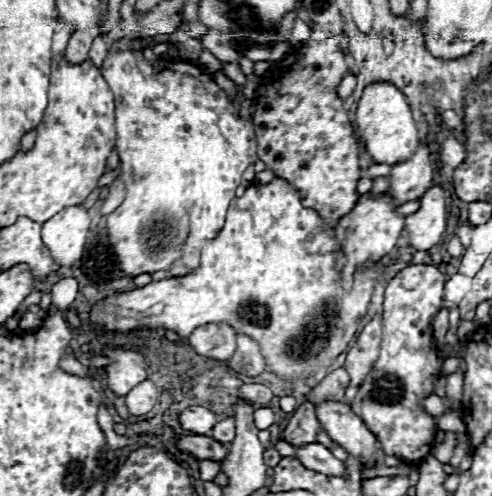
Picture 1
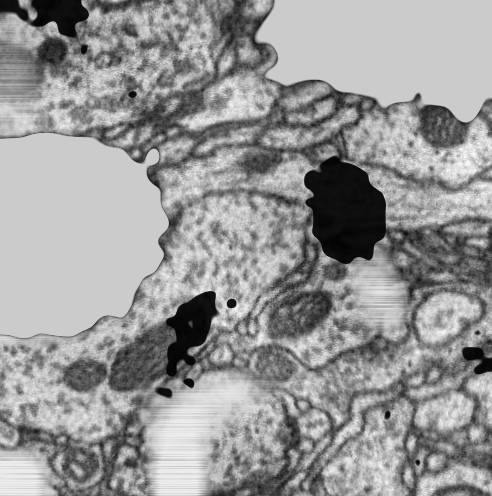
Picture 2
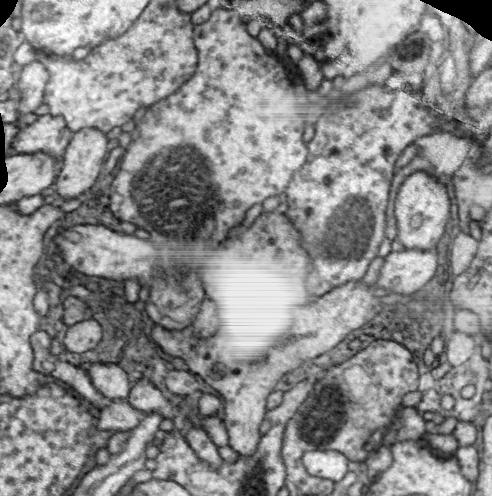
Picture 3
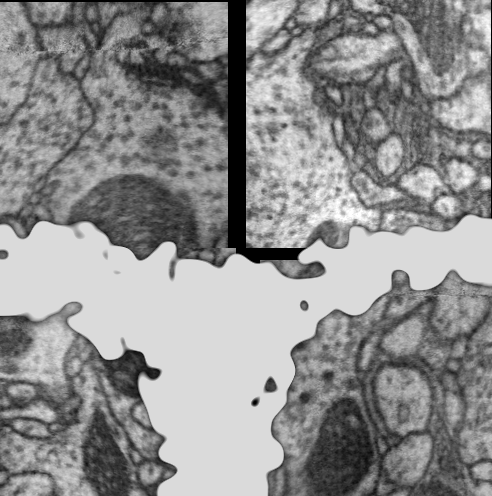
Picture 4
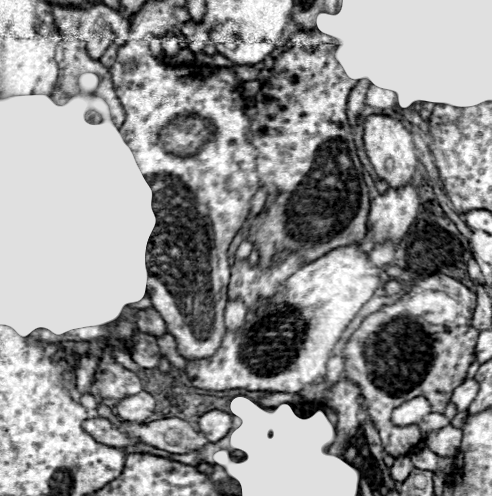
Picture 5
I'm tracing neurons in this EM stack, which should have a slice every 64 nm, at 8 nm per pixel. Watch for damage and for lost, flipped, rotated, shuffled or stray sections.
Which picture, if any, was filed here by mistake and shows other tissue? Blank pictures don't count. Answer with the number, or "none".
2

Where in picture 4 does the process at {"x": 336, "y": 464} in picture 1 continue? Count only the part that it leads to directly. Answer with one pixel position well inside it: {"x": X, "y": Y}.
{"x": 33, "y": 429}

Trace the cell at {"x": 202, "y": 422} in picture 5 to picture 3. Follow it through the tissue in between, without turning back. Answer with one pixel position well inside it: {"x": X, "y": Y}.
{"x": 144, "y": 396}

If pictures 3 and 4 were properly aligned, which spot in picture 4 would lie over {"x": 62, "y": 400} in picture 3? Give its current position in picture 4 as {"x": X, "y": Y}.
{"x": 401, "y": 222}

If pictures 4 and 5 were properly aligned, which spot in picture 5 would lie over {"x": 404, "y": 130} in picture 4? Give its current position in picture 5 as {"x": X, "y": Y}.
{"x": 156, "y": 388}

